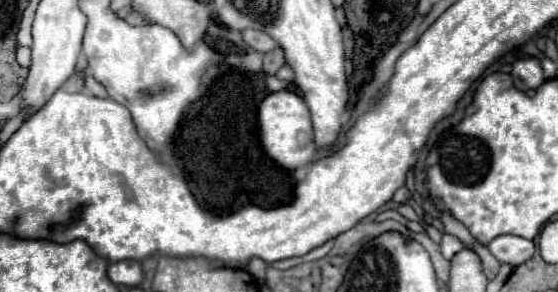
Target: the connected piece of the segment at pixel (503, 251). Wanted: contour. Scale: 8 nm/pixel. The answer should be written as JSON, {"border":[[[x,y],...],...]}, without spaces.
{"border":[[[496,236],[488,250],[494,254],[496,260],[510,266],[520,266],[534,254],[534,242],[520,238],[520,236]]]}

